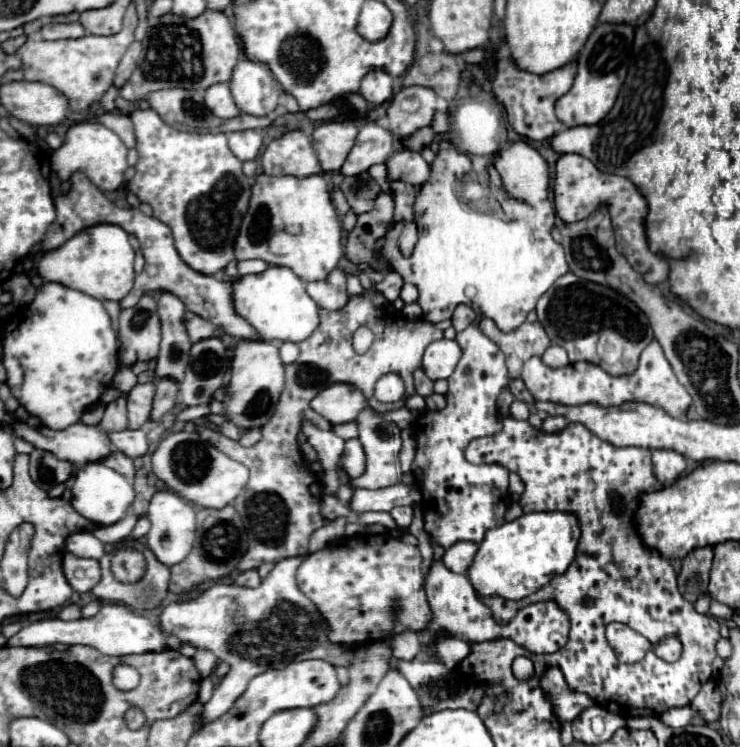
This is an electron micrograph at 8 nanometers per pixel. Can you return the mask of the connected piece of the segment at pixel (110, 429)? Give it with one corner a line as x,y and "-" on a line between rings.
116,399
108,403
104,419
100,421
100,429
106,433
118,433
128,427
128,417
126,417
126,399

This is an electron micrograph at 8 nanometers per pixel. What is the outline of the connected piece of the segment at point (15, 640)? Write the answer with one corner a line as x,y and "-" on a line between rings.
104,605
100,609
98,615
90,617
90,619
76,619
76,621
62,621
62,619
44,619
44,621
36,621
26,625
20,633
16,633
14,637
8,639
10,647
52,647
56,643
62,645
90,645
98,651
102,651
104,655
132,655
132,653
162,653
168,651
168,643
162,635
162,631
154,625
152,619
144,617
144,615
136,615
132,613
128,607
124,605

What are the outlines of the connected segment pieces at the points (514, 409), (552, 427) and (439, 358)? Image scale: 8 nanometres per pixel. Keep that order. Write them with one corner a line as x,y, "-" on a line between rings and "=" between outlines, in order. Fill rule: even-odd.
514,401
510,405
510,417
514,417
514,419
528,419
530,417
528,405
524,401
=
546,417
544,425
542,425
542,431
544,431
544,433
558,433
558,431
562,431
566,425
568,425
568,421
566,421
564,417
=
440,339
426,347
424,359
422,359
422,369
434,382
448,379
452,375
452,371
456,369
460,357
462,357
462,349
456,341

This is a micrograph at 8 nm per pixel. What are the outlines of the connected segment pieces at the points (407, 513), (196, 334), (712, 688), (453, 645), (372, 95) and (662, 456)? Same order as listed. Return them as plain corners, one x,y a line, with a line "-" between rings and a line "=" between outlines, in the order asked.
394,507
394,509
390,511
390,515
392,515
394,521
398,523
398,527
408,529
410,523
412,523
412,519
414,519
414,509
412,509
412,507
=
188,311
186,317
184,317
184,321
186,321
186,329
188,329
188,335
190,335
192,343
196,343
200,339
214,337
214,333
216,333
216,327
212,327
212,323
208,323
206,319
202,319
196,313
=
708,681
702,689
700,689
700,697
696,697
690,707
706,721
718,721
720,719
720,709
722,709
722,695
720,689
716,685
716,681
=
442,639
432,645
438,661
442,661
450,669
458,669
458,665
470,655
470,645
460,639
=
368,71
368,75
362,79
360,95
371,105
382,105
392,97
392,85
394,85
394,79
388,73
=
658,449
658,451
652,451
652,467
654,467
656,479
662,485
666,485
678,479
686,471
686,459
676,451

